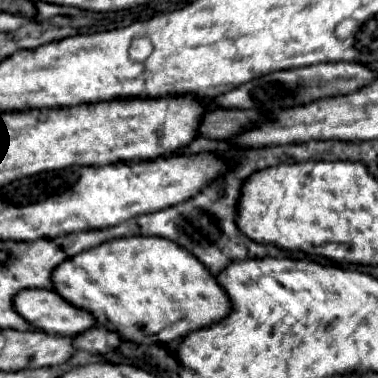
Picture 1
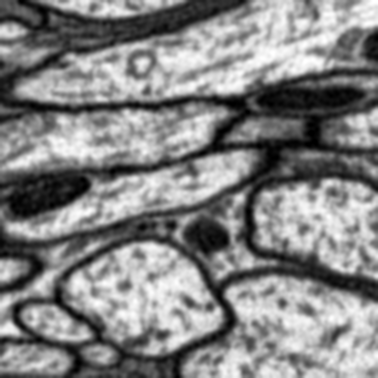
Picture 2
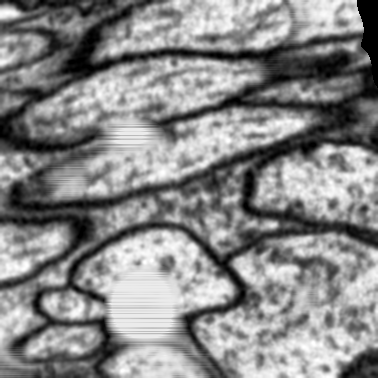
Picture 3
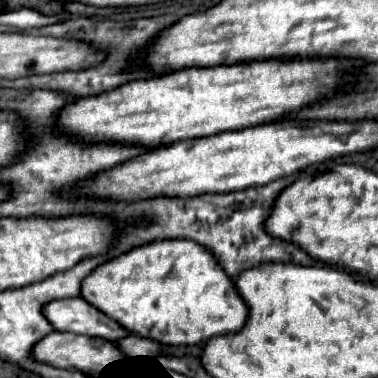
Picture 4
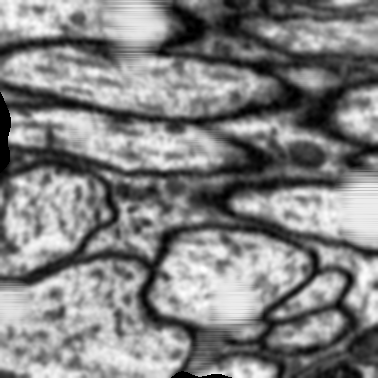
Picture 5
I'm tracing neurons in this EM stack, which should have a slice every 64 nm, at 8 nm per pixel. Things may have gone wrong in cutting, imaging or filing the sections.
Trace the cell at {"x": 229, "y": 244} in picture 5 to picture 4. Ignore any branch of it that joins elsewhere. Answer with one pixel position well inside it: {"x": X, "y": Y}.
{"x": 171, "y": 292}

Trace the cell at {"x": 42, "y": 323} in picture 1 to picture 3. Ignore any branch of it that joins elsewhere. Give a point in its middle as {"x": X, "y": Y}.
{"x": 61, "y": 305}

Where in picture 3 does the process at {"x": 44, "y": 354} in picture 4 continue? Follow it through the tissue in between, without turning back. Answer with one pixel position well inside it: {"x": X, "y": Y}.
{"x": 55, "y": 341}

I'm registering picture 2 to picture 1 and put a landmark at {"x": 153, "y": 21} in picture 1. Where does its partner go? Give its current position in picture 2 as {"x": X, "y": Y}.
{"x": 154, "y": 35}

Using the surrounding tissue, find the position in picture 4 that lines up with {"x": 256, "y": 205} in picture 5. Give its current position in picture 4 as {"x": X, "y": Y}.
{"x": 141, "y": 222}

